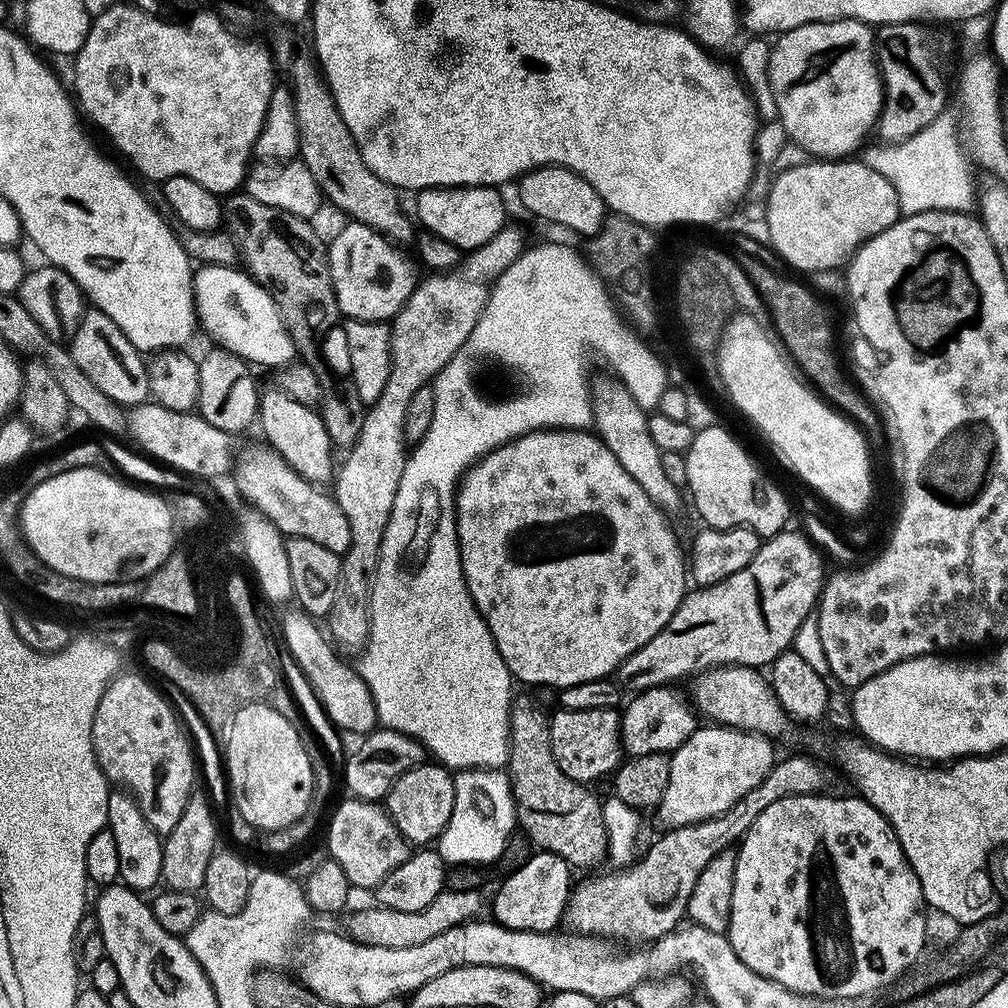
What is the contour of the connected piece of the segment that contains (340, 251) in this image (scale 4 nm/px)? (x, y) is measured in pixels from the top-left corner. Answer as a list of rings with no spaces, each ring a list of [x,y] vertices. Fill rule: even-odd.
[[[348,222],[342,232],[326,244],[328,269],[341,317],[391,321],[418,283],[417,265],[412,265],[400,252],[403,251],[383,234],[355,222]]]

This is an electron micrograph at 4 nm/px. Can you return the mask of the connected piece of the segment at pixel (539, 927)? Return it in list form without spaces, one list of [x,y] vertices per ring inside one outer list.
[[[536,850],[521,868],[516,868],[500,884],[492,900],[496,923],[523,932],[556,932],[564,919],[564,907],[574,887],[570,865],[556,853]]]

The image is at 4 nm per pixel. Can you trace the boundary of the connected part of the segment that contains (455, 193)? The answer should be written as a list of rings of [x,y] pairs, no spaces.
[[[461,186],[459,188],[421,188],[415,193],[416,216],[421,220],[423,231],[438,234],[438,238],[446,238],[455,248],[471,250],[490,242],[498,230],[506,227],[504,220],[504,200],[497,189],[492,186]]]

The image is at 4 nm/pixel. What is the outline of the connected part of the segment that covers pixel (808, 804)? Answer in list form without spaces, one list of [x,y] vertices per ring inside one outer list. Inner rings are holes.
[[[824,795],[787,796],[778,802],[770,802],[770,806],[766,806],[766,810],[762,810],[762,814],[754,818],[754,822],[748,827],[735,849],[734,890],[726,935],[734,946],[738,958],[742,958],[742,962],[746,962],[750,970],[778,982],[791,992],[800,992],[804,996],[818,996],[825,1000],[844,1000],[849,998],[848,996],[864,996],[875,988],[883,989],[897,978],[903,977],[924,948],[924,935],[928,932],[928,924],[924,921],[926,905],[922,886],[918,882],[918,874],[914,874],[906,854],[900,849],[900,843],[890,822],[886,822],[880,811],[867,804],[865,800],[861,800],[859,795]]]

